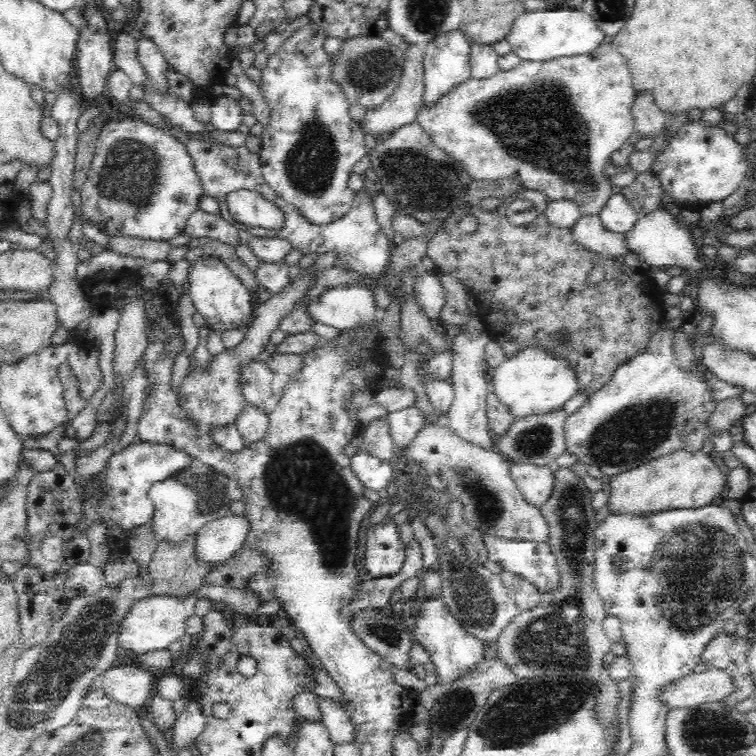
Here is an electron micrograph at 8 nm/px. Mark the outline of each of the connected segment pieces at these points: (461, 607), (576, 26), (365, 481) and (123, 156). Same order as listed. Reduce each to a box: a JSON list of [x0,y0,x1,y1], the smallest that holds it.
[[425,513,521,645],[507,9,604,62],[351,452,393,490],[80,116,204,242]]

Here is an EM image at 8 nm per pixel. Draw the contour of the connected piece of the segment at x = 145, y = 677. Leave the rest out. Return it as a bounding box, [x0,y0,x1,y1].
[100,665,156,712]

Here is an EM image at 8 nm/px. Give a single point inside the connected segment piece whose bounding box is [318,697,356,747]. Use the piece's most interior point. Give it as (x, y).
(341, 730)

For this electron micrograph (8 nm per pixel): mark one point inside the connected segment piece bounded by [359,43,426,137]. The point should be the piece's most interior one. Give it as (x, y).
(402, 108)

